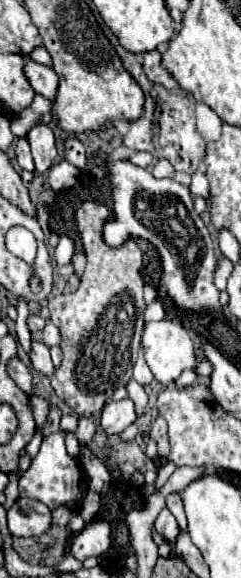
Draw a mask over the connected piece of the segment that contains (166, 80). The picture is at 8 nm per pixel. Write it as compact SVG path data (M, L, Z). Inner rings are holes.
M157 49L143 53L143 63L141 63L141 65L143 65L143 73L147 75L149 81L159 83L159 85L163 85L163 87L167 87L167 89L179 87L179 85L175 83L175 79L161 67L161 53L159 53Z

